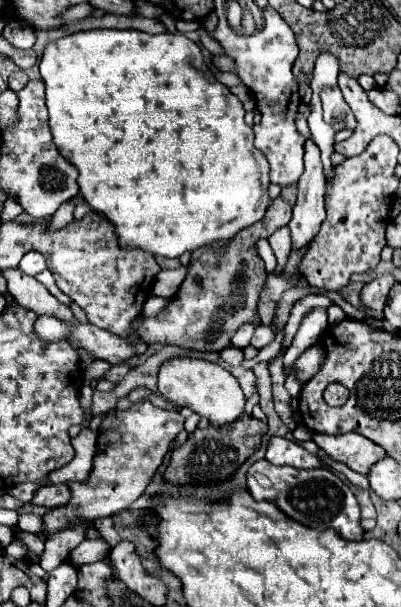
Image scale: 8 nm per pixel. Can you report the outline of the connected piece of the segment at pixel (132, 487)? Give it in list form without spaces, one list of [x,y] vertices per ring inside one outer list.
[[[136,388],[128,398],[132,402],[130,410],[110,410],[108,416],[102,420],[98,430],[98,444],[96,444],[96,456],[94,456],[94,468],[90,472],[90,478],[86,484],[72,482],[70,488],[74,492],[70,504],[60,506],[44,516],[46,532],[40,536],[46,540],[50,534],[64,528],[70,518],[80,516],[82,520],[94,522],[102,516],[118,514],[120,510],[128,508],[134,500],[138,500],[150,478],[156,474],[158,466],[162,464],[164,454],[168,452],[170,442],[184,430],[184,418],[176,410],[162,410],[152,406],[150,402],[140,404],[138,400],[142,396],[148,396],[150,392],[146,388]]]

